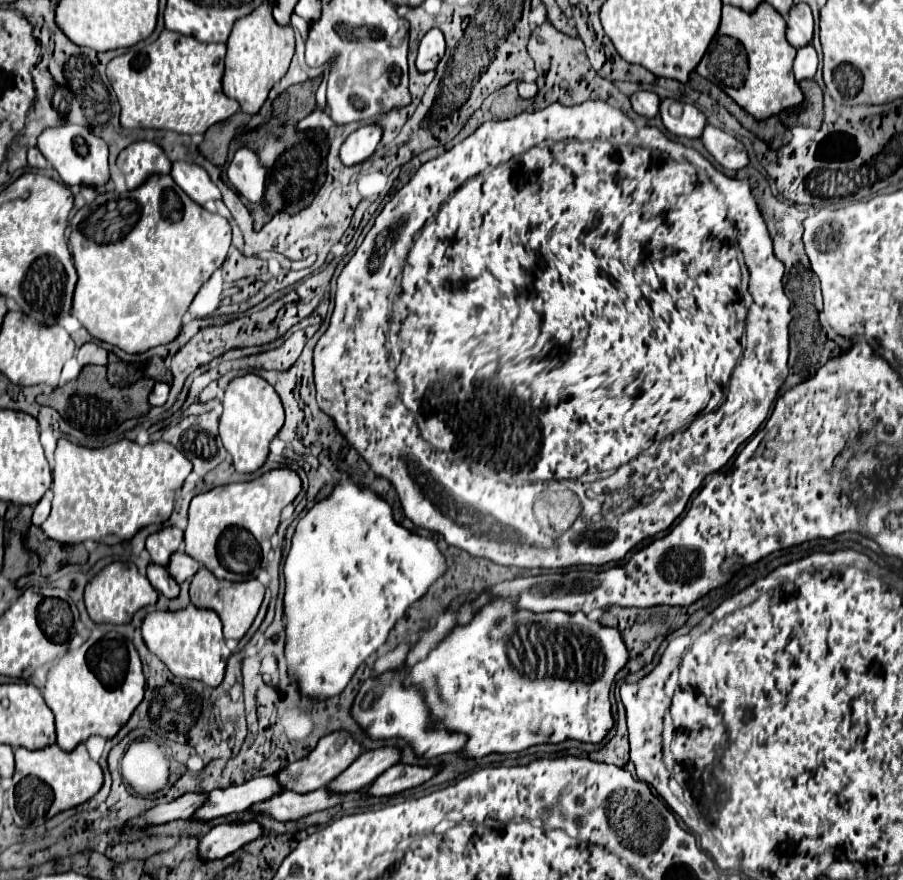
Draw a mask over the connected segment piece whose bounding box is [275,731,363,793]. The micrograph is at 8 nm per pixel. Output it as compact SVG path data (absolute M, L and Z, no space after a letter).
M337 731L337 733L329 733L325 735L317 747L307 753L303 759L295 761L295 763L289 763L285 765L283 769L279 769L275 773L277 777L277 783L287 789L287 791L295 791L295 793L309 793L309 791L315 791L315 789L321 789L325 787L325 783L329 783L329 779L335 779L337 773L341 773L353 759L357 759L357 755L361 755L361 747L349 737L347 731Z

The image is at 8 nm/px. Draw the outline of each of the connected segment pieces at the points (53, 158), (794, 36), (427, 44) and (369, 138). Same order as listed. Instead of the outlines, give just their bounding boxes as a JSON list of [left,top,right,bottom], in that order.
[[37,125,109,187],[787,3,813,49],[417,29,445,71],[339,125,381,167]]

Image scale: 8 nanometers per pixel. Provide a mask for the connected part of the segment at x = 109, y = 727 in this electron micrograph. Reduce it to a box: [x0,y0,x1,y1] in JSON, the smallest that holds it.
[43,631,145,751]

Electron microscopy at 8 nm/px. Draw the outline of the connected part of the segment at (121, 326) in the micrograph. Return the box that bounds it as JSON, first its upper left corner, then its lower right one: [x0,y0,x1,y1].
[69,175,231,353]

